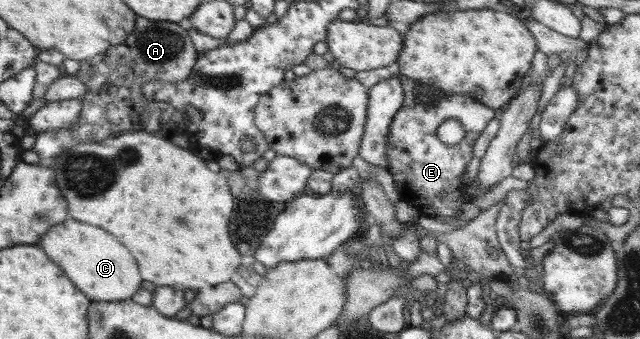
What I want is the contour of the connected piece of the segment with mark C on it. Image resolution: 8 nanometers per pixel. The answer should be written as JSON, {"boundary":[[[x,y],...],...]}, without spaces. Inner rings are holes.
{"boundary":[[[71,217],[49,228],[37,245],[65,276],[91,301],[111,302],[132,298],[141,287],[135,258],[109,232]]]}

